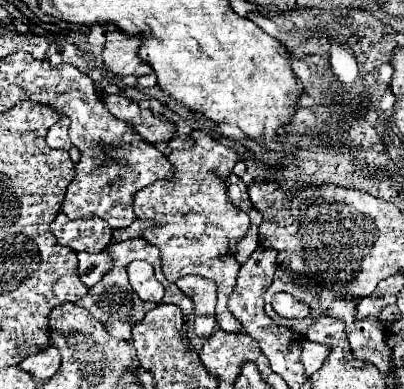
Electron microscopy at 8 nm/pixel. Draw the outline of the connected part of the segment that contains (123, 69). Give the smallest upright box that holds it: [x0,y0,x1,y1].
[103,28,153,76]

